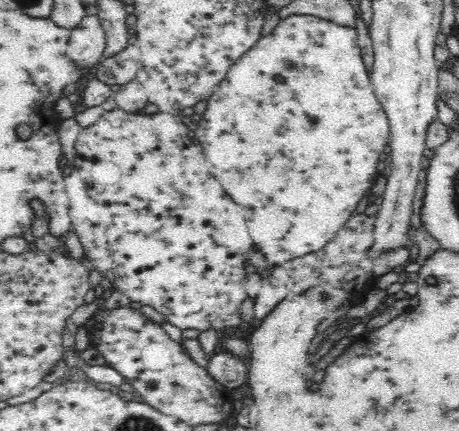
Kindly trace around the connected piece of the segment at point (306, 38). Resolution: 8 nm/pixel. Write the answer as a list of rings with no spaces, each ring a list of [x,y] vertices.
[[[292,14],[283,18],[280,26],[276,26],[270,34],[259,38],[243,55],[230,66],[226,78],[211,92],[204,112],[200,112],[200,120],[192,126],[192,134],[196,143],[202,146],[202,154],[206,162],[212,164],[212,174],[218,176],[220,184],[226,188],[228,196],[236,200],[242,208],[246,208],[252,214],[252,220],[248,222],[250,236],[254,244],[244,244],[244,248],[238,248],[245,252],[250,248],[262,252],[270,267],[284,264],[287,260],[320,250],[326,243],[329,243],[334,235],[337,235],[344,224],[348,222],[358,204],[365,204],[362,196],[370,194],[378,172],[378,161],[382,160],[387,152],[389,141],[388,117],[374,94],[370,74],[364,67],[360,48],[357,43],[357,36],[354,27],[338,26],[338,24],[308,14]]]

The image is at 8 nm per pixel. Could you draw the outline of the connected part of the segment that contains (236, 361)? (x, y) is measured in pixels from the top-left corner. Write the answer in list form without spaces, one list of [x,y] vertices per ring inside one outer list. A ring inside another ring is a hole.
[[[213,353],[208,359],[207,371],[227,391],[247,384],[247,367],[244,359],[231,353]]]

